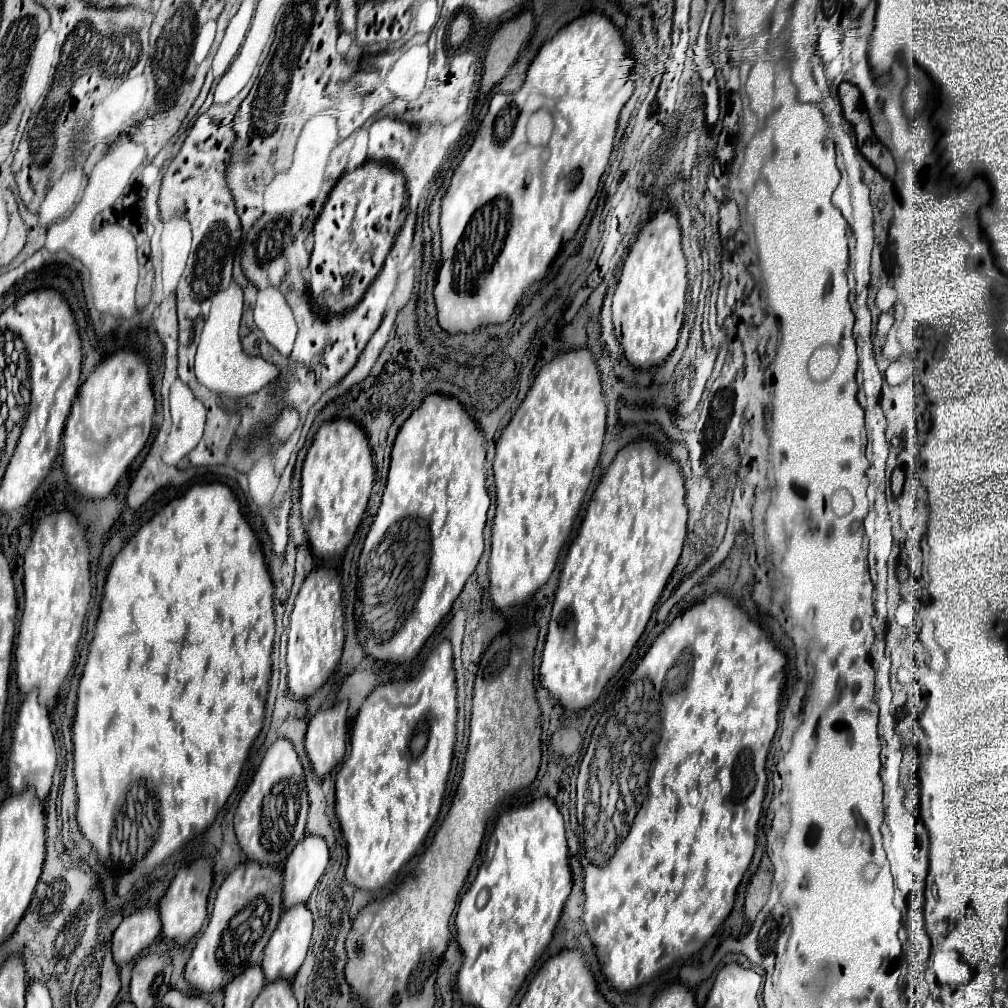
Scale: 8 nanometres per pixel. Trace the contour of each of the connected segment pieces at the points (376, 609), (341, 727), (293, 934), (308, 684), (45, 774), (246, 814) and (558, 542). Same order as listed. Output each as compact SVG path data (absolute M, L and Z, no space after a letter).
M429 394L419 408L411 412L411 416L403 422L395 444L391 452L391 468L387 476L387 486L381 498L379 512L371 524L371 530L365 538L361 558L359 558L359 586L357 586L357 602L355 602L355 622L357 622L357 636L365 648L365 652L377 660L397 660L405 662L417 656L417 652L423 648L427 638L433 634L433 630L439 626L439 622L449 614L453 602L461 594L465 582L475 572L475 566L483 554L483 528L485 528L485 516L489 510L489 494L485 488L485 448L483 448L483 432L479 426L471 420L471 416L465 412L465 408L459 404L457 398L443 396L443 394Z
M347 700L337 702L331 708L317 710L309 720L305 748L319 778L327 776L345 754L347 734Z
M297 904L287 908L281 914L281 922L277 924L277 930L273 932L273 938L269 940L269 946L265 946L265 954L263 954L263 972L267 982L285 978L285 980L293 980L299 966L303 964L303 958L309 950L309 942L311 942L311 930L313 930L313 918L311 912L305 904Z
M319 566L315 568L303 582L295 608L289 618L289 640L287 640L287 684L289 692L297 698L313 696L329 674L335 670L343 642L345 642L345 618L343 618L343 596L341 596L341 580L333 568Z
M37 690L29 692L19 708L17 724L13 730L13 746L11 746L11 758L7 764L9 770L9 788L13 792L21 792L27 786L33 786L37 796L43 800L49 794L53 772L57 764L57 752L49 722L49 710L37 702Z
M277 738L267 748L235 812L233 826L235 826L235 834L243 854L249 860L277 866L281 870L293 846L305 836L303 830L307 820L307 808L309 808L309 802L307 802L305 774L297 758L297 752L287 738Z
M585 346L555 356L539 370L519 410L501 432L493 460L497 512L489 558L495 608L523 602L549 580L591 484L603 446L605 414L601 374Z

